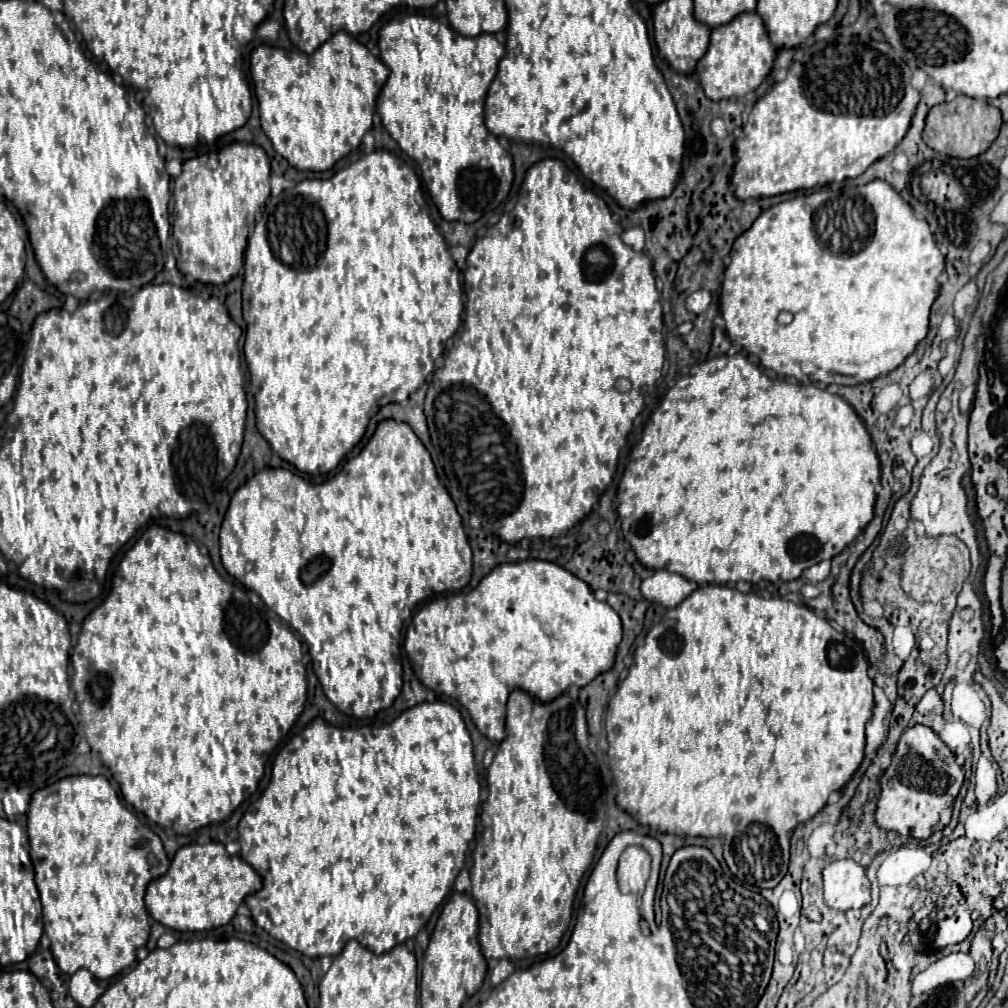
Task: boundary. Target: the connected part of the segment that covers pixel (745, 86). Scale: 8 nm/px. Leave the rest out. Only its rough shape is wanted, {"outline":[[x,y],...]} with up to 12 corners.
{"outline":[[758,13],[712,29],[696,65],[712,101],[756,91],[776,47]]}

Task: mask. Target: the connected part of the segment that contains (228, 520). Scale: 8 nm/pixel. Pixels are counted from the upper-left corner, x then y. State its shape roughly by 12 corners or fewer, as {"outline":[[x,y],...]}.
{"outline":[[410,425],[338,475],[264,469],[224,569],[338,711],[402,691],[414,607],[472,549]]}

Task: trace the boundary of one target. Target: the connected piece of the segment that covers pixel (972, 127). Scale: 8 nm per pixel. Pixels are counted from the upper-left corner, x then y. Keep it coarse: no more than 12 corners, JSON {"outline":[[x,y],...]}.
{"outline":[[958,95],[930,109],[924,141],[972,159],[994,143],[1002,115]]}

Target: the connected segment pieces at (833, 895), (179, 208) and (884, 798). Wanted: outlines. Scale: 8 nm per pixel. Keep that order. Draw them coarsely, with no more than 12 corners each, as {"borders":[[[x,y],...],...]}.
{"borders":[[[842,859],[824,871],[824,901],[836,911],[870,903],[866,869]],[[232,143],[174,179],[172,253],[200,283],[244,265],[270,197],[262,147]],[[930,727],[902,733],[876,823],[928,839],[964,771]]]}

